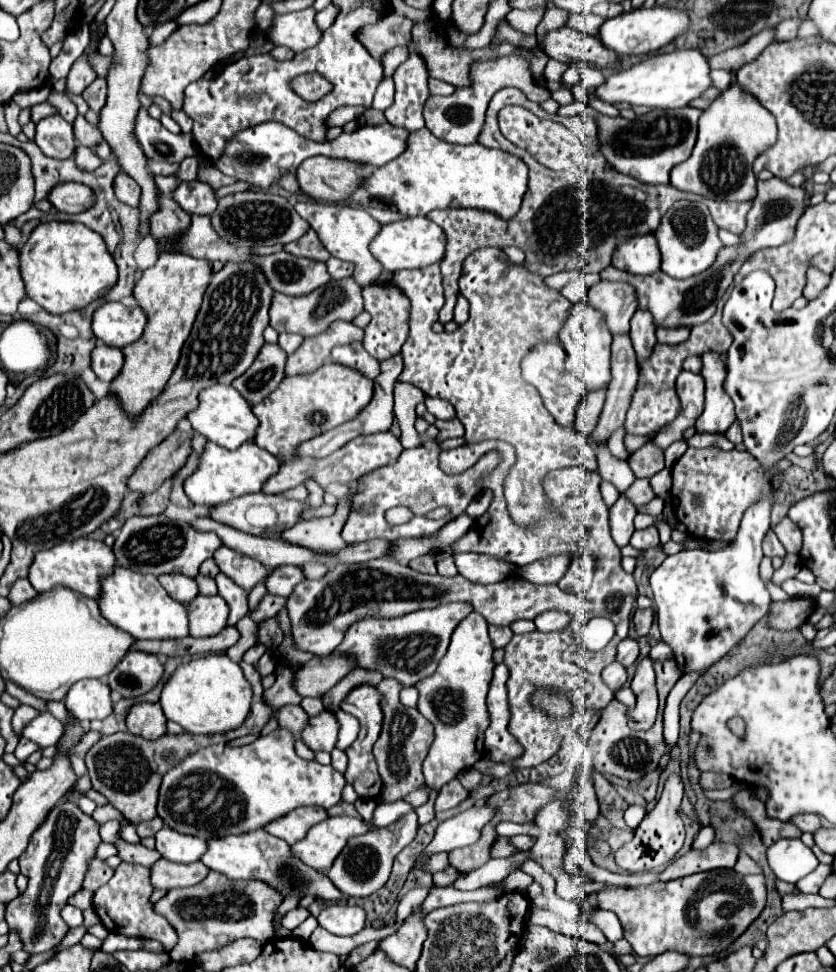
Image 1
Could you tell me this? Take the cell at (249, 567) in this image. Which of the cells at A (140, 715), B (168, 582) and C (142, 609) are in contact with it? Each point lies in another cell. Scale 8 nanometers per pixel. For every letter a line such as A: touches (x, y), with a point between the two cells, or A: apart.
A: apart
B: apart
C: apart

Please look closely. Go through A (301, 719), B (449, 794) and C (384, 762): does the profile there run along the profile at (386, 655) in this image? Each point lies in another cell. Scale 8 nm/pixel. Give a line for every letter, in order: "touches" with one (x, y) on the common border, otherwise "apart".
A: apart
B: apart
C: touches (400, 692)

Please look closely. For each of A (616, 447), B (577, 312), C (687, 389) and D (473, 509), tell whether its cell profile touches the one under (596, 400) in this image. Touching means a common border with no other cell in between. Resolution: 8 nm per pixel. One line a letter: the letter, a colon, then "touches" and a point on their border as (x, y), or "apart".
A: apart
B: touches (597, 391)
C: apart
D: apart

